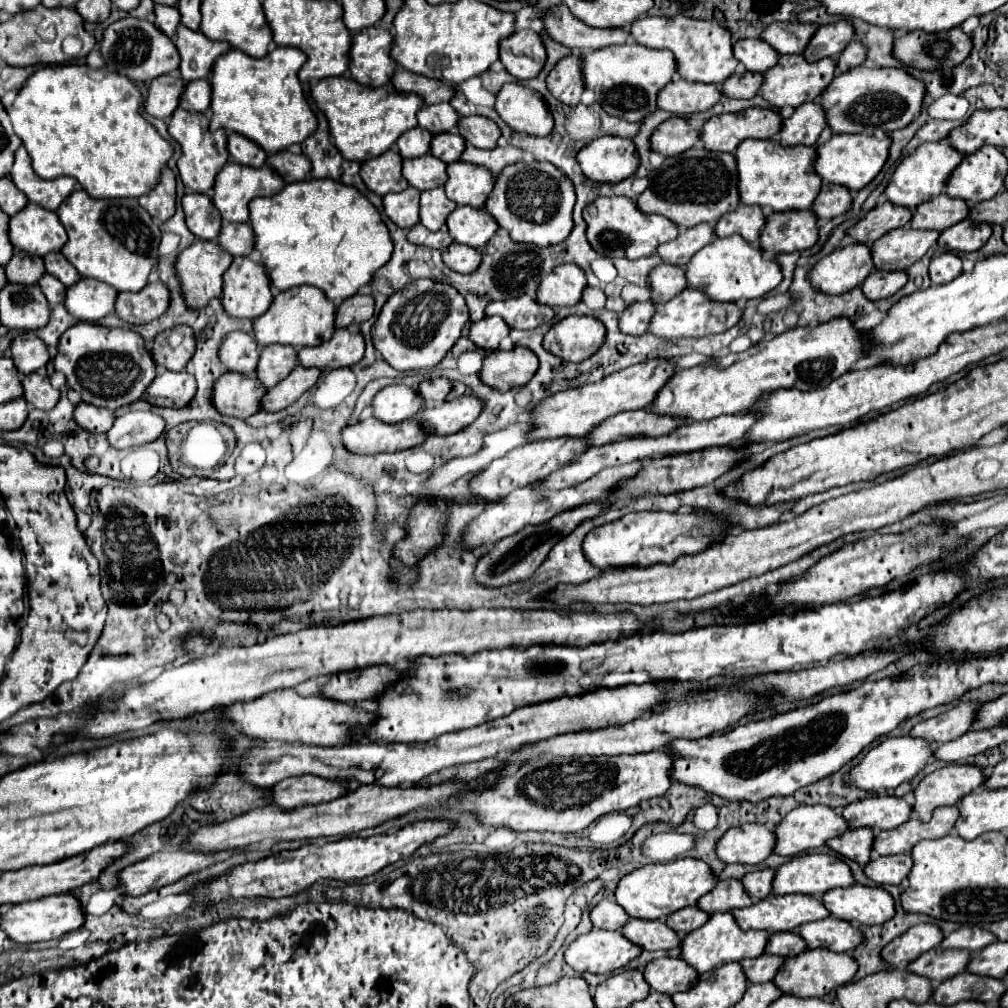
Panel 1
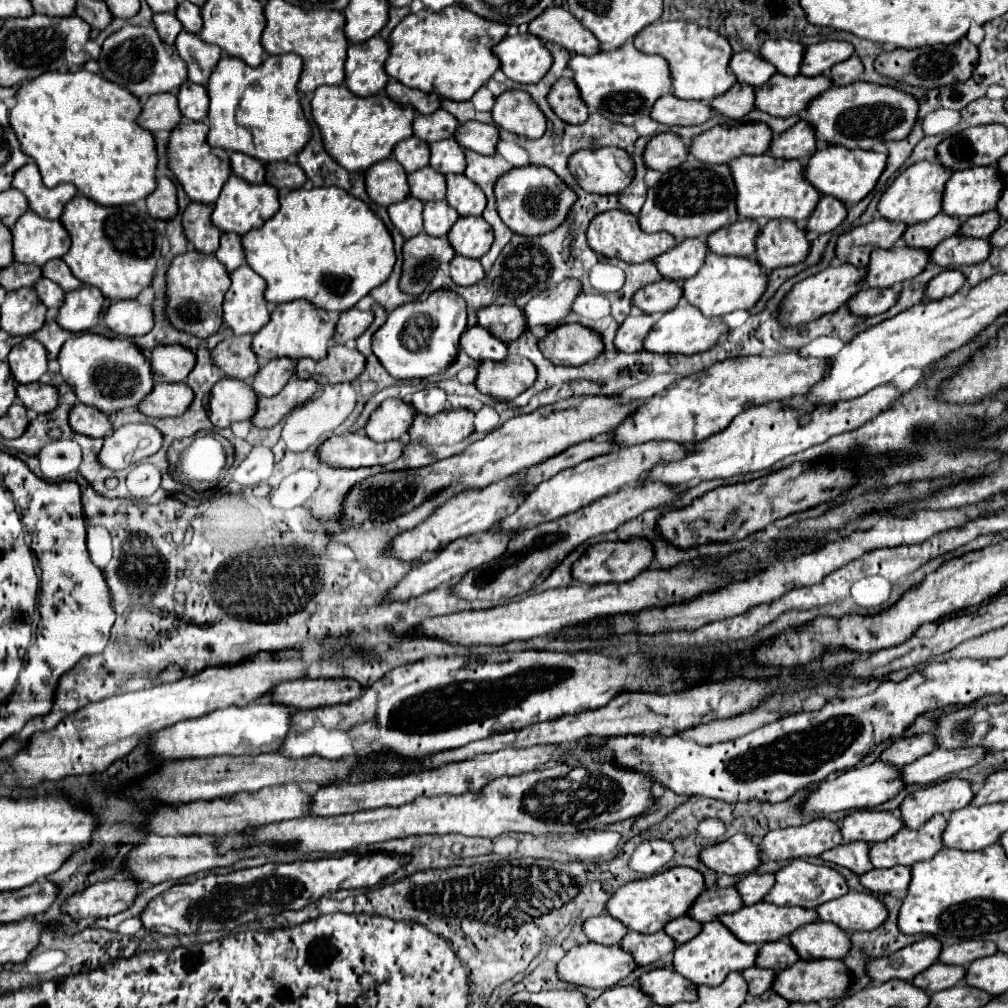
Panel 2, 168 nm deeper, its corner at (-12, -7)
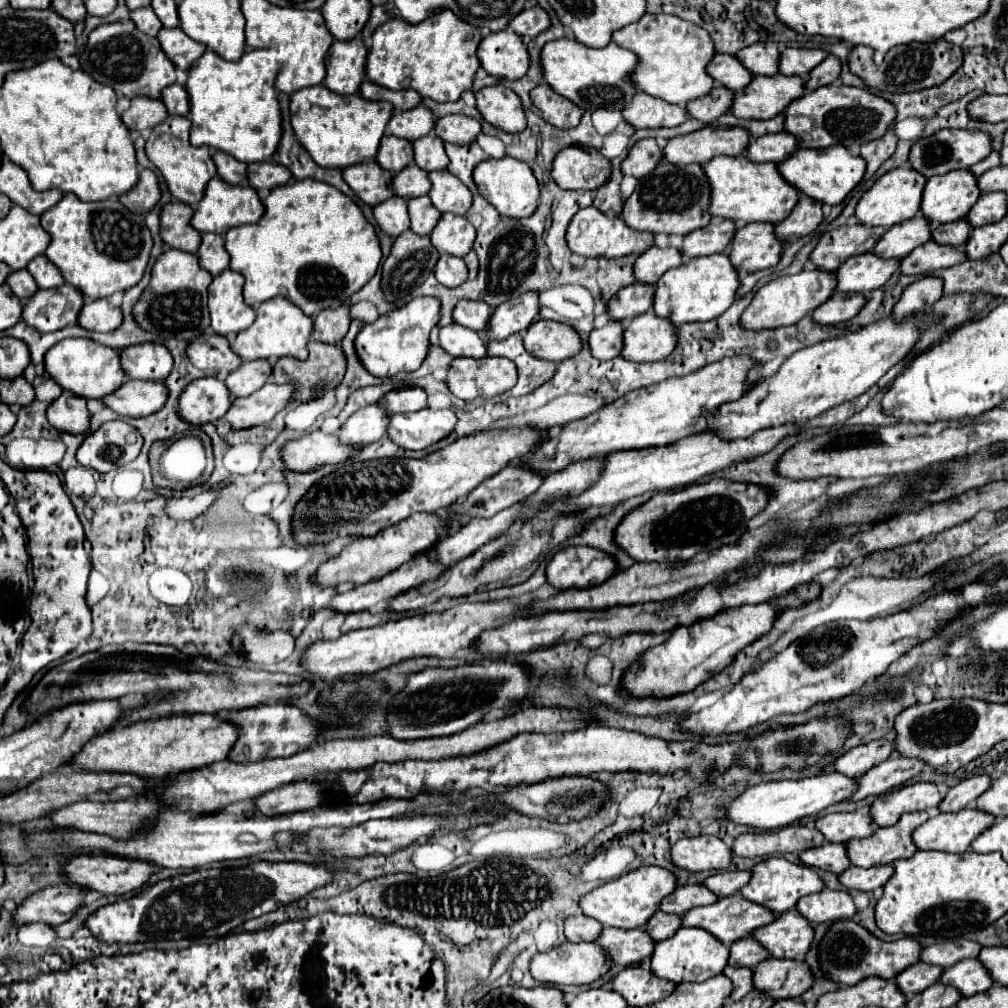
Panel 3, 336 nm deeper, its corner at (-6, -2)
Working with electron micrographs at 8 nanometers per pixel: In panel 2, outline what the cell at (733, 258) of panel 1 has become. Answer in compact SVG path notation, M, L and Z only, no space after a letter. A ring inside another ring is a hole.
M708 254L696 276L684 280L684 296L690 304L702 310L704 316L726 316L734 310L750 310L764 296L768 288L768 274L762 272L756 260L744 256L716 256Z

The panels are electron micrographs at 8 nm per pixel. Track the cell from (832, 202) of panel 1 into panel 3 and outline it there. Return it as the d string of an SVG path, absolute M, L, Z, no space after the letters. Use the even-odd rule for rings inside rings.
M800 197L794 211L774 227L774 233L778 235L778 239L782 239L782 243L786 243L792 235L802 237L802 235L812 233L820 225L822 219L824 219L822 203L810 197Z

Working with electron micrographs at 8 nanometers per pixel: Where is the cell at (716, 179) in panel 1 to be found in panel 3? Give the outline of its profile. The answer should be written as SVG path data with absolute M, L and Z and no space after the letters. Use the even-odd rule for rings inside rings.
M660 161L652 173L638 181L634 193L624 201L622 219L636 231L686 235L710 223L708 203L710 185L700 165L670 165L666 161Z

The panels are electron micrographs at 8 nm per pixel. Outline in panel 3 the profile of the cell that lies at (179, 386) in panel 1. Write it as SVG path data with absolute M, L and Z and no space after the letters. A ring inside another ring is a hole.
M126 381L114 393L102 397L102 403L122 417L146 417L166 403L166 387L162 383Z

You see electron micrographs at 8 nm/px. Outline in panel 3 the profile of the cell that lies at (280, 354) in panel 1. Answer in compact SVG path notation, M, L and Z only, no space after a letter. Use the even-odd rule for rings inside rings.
M256 359L256 361L242 361L242 365L232 371L224 385L228 387L230 395L236 397L246 397L254 391L258 391L272 375L272 365L266 359Z

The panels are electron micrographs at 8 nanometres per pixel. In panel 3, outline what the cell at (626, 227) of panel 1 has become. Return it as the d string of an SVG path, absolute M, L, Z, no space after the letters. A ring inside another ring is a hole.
M586 207L574 215L574 219L568 225L566 231L566 243L572 253L582 255L582 257L624 257L630 253L644 253L654 245L654 235L652 233L640 233L622 221L622 217L608 217L602 211L594 207Z

